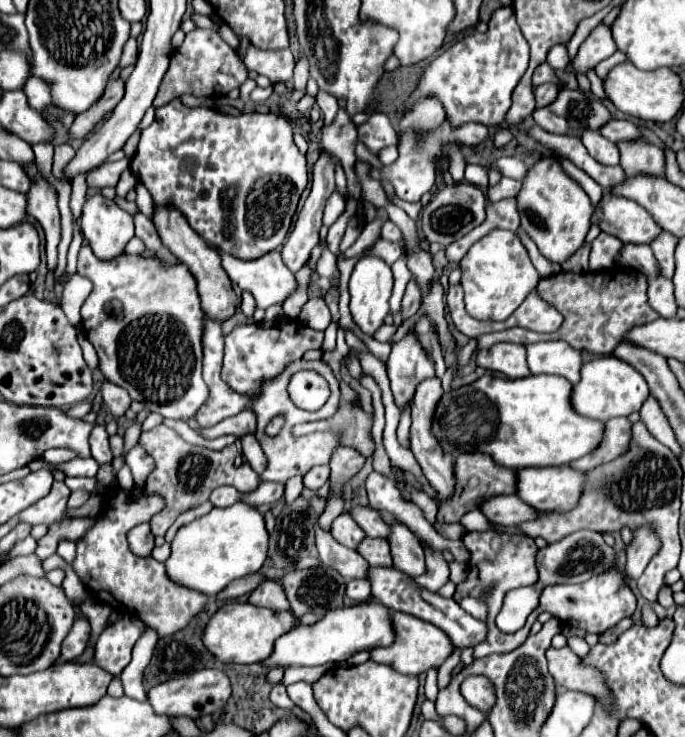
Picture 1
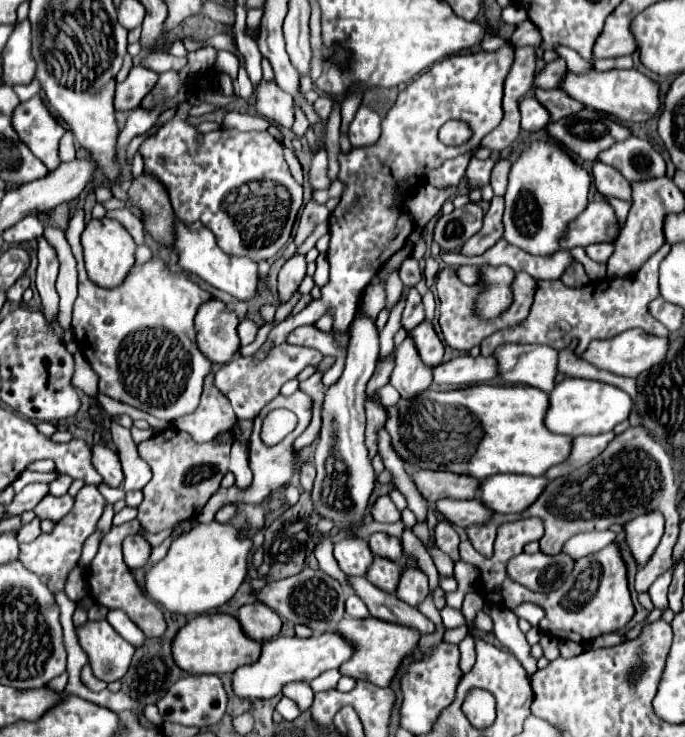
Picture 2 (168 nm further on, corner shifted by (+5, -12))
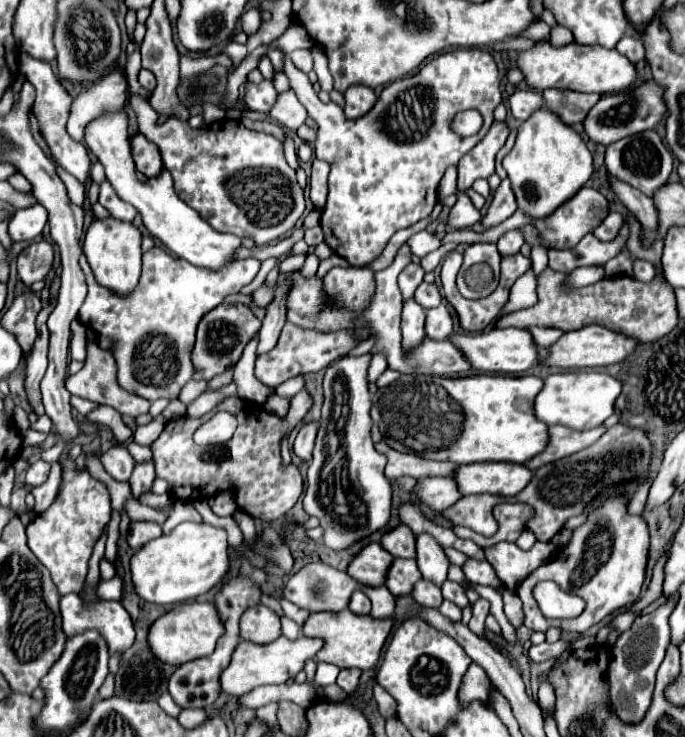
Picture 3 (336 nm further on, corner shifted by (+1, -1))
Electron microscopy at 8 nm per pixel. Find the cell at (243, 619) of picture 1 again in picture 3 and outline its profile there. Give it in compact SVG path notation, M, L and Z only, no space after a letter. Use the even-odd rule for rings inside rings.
M192 601L192 603L182 603L170 609L166 615L158 617L148 631L146 643L150 645L154 657L158 657L160 661L166 661L170 665L182 665L186 661L210 655L222 633L224 625L216 613L216 607L212 603Z

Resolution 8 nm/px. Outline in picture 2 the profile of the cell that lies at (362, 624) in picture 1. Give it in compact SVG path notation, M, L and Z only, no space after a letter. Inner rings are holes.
M324 632L320 636L310 638L298 638L298 636L278 636L272 640L266 640L262 646L262 654L258 662L250 666L242 666L232 674L232 688L240 698L274 698L284 684L288 682L312 682L316 676L320 676L326 670L340 668L350 656L354 656L356 648L338 632Z

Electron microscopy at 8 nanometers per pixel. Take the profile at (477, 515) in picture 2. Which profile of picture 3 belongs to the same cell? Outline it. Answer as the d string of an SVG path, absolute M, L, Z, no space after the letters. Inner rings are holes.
M426 477L416 483L412 493L418 497L418 501L434 511L444 511L454 501L458 501L462 495L458 493L458 487L452 477Z

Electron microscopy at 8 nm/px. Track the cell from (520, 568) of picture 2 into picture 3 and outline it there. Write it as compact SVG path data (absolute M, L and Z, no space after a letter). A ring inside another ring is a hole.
M536 541L530 551L518 549L514 543L496 543L492 547L484 547L486 561L492 563L502 583L514 591L520 581L524 581L534 569L548 563L552 559L552 553L556 547L552 543L540 543Z

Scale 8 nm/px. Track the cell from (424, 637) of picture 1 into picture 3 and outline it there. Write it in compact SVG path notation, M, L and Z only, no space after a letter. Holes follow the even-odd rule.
M350 609L338 613L310 613L306 623L302 625L304 637L318 637L324 641L324 647L318 651L316 659L324 663L358 669L374 669L380 661L380 649L392 629L392 621L374 621L368 615L354 615Z

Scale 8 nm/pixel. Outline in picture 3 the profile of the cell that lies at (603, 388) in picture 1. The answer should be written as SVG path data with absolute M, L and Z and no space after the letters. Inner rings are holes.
M566 371L552 373L544 379L544 387L534 399L534 415L546 425L566 425L570 429L592 429L602 425L614 413L614 401L620 395L620 381L606 373Z

